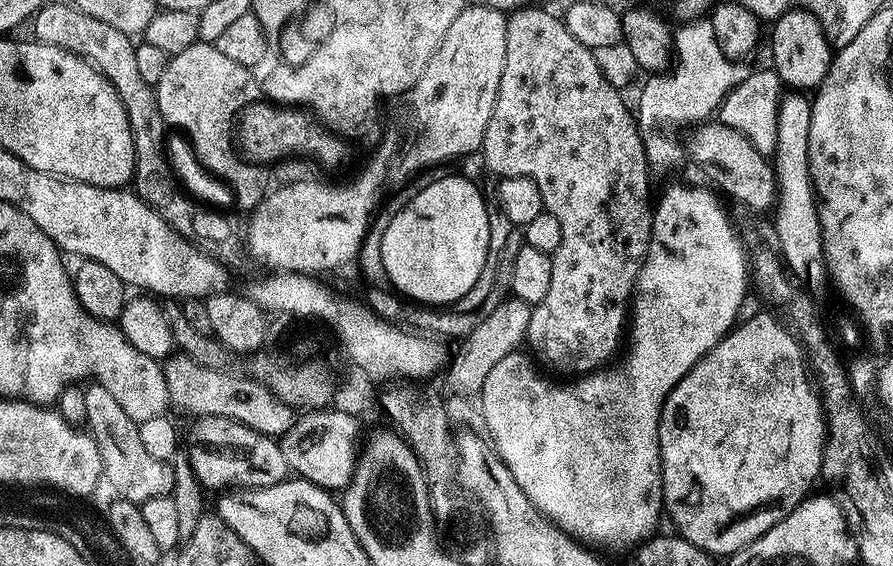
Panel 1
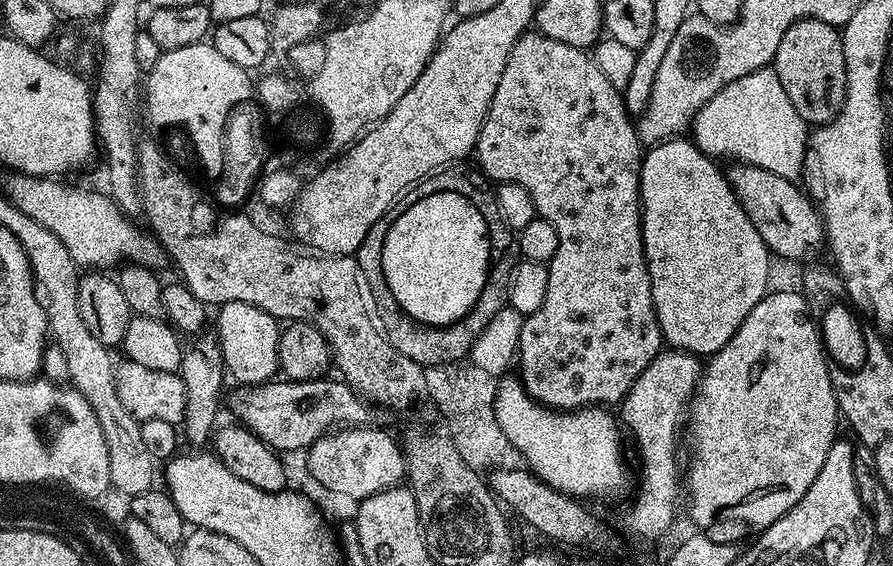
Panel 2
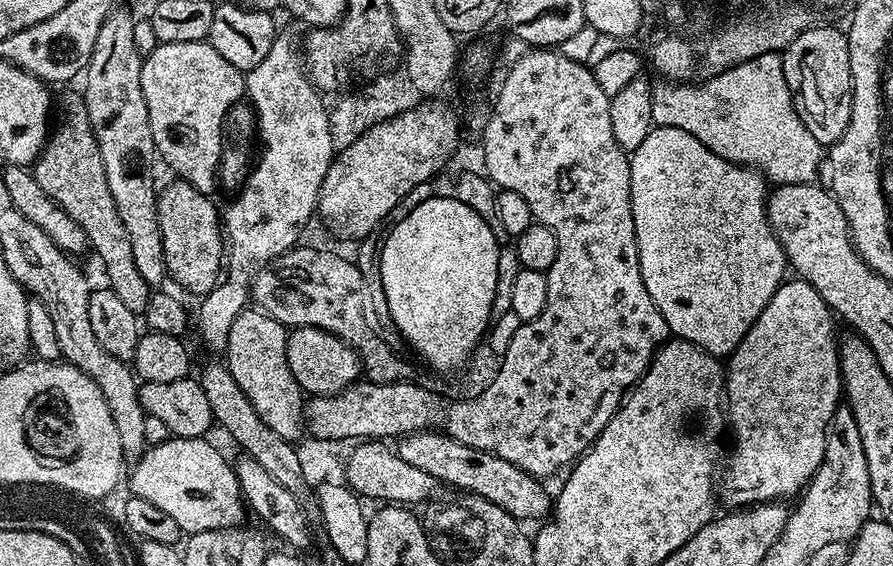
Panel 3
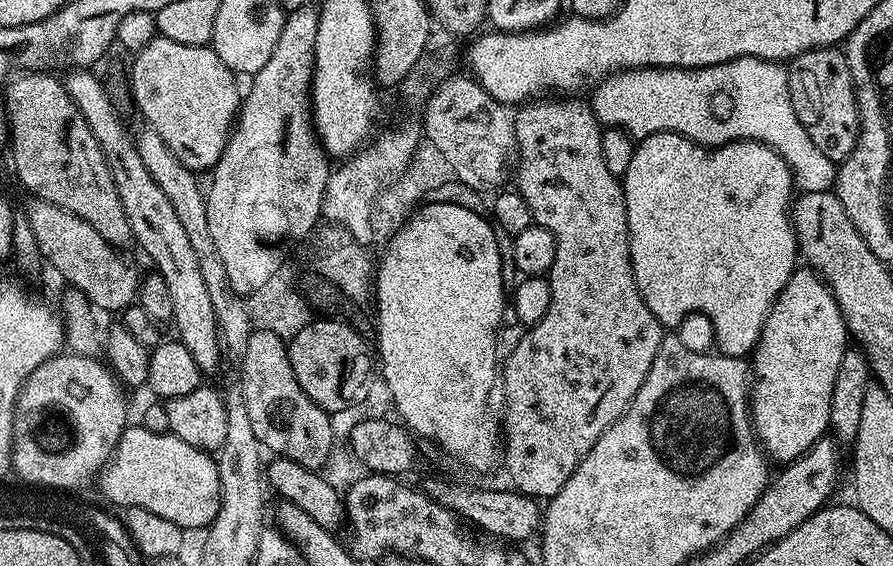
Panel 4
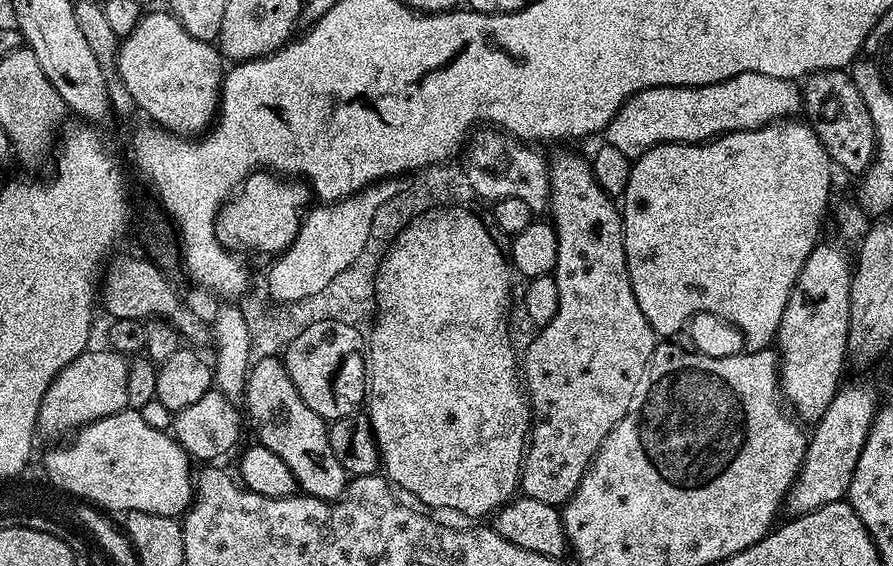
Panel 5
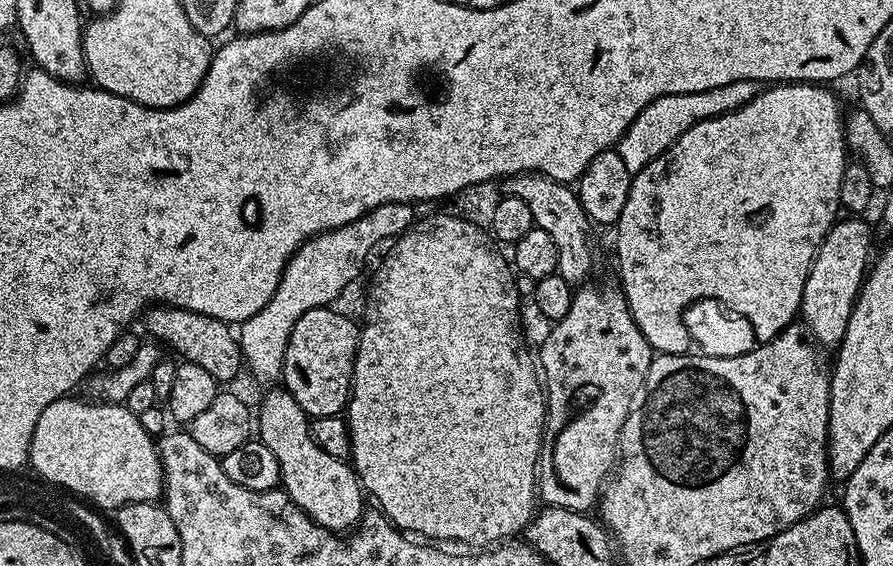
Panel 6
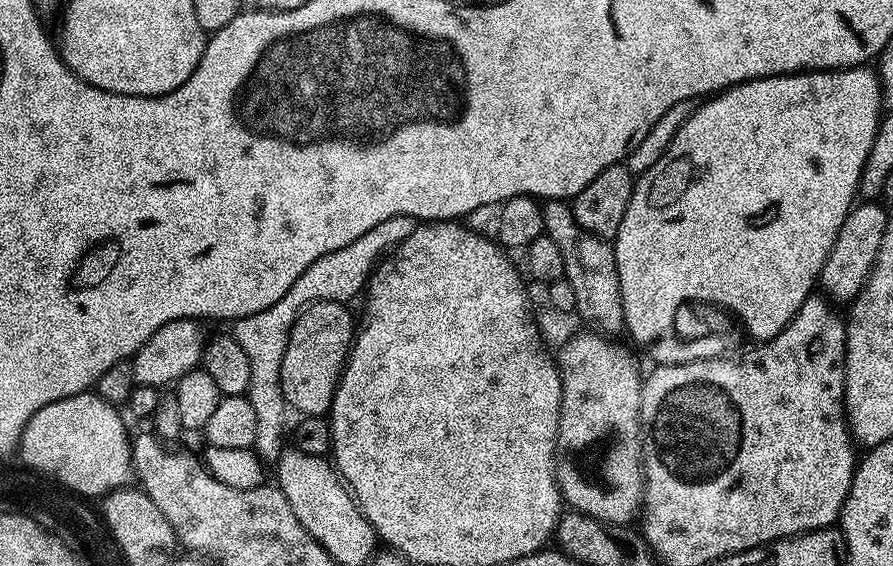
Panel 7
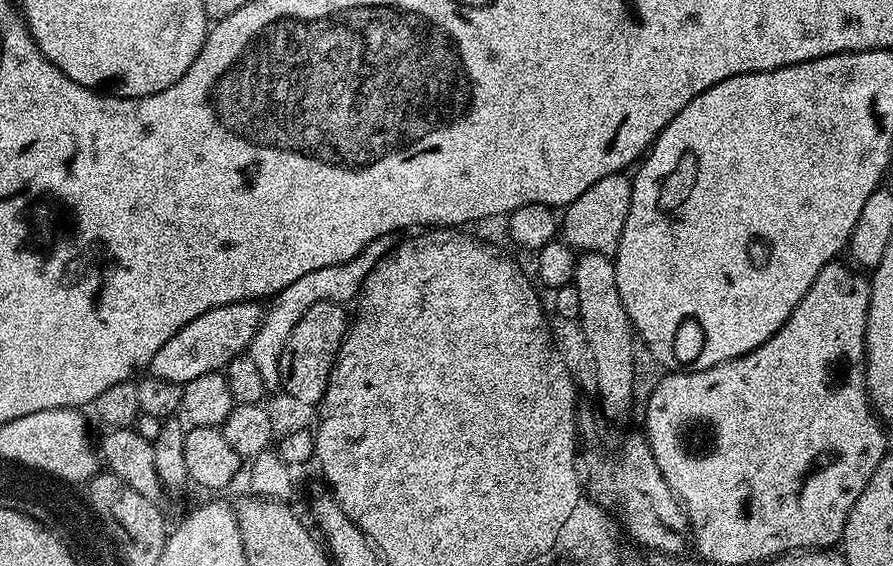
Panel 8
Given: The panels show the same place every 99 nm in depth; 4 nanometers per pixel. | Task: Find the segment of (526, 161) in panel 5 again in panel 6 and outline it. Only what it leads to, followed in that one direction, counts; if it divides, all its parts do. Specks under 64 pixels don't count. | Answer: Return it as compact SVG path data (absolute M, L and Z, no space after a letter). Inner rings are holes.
M521 172L520 175L509 176L503 181L502 192L506 196L522 198L522 202L526 202L530 214L534 214L535 227L546 230L546 234L550 234L554 246L558 246L558 266L556 267L558 275L566 278L566 282L573 286L583 285L593 279L592 271L596 268L596 248L592 245L591 234L588 233L590 221L588 215L582 210L579 195L569 185L559 184L557 180L542 176L539 172Z

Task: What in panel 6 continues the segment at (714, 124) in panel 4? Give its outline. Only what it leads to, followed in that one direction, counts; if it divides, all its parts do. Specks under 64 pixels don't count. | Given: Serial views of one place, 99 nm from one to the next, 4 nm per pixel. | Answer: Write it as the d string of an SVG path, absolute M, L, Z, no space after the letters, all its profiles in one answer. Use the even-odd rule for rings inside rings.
M739 80L726 86L714 86L714 90L698 90L690 94L670 94L654 98L654 102L650 102L650 106L646 106L646 110L642 110L642 114L638 114L634 122L630 122L614 150L622 158L626 170L634 174L640 172L646 166L650 166L654 158L658 158L670 146L674 146L674 142L678 142L678 138L682 138L682 134L686 134L690 126L740 108L753 100L757 91L757 81Z

